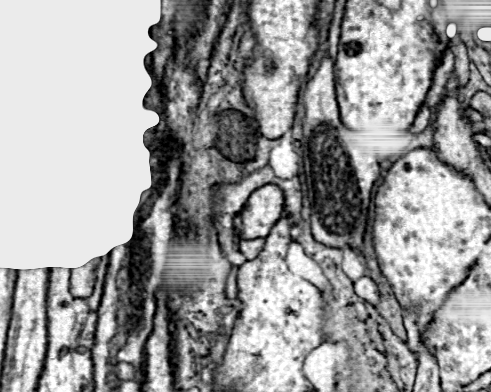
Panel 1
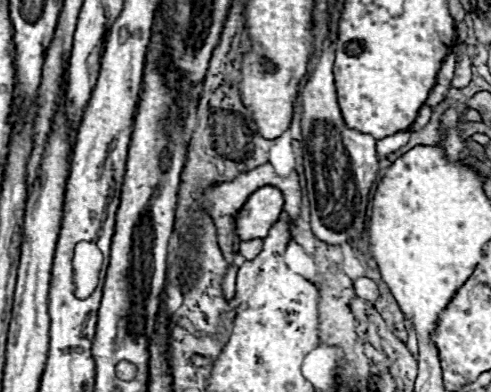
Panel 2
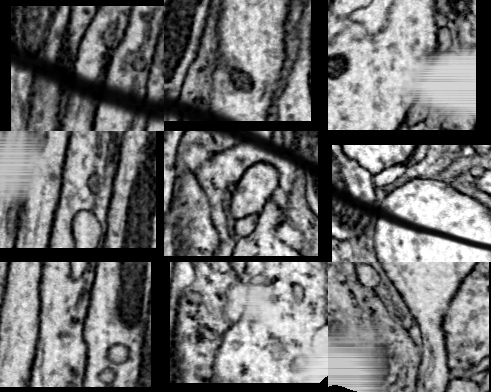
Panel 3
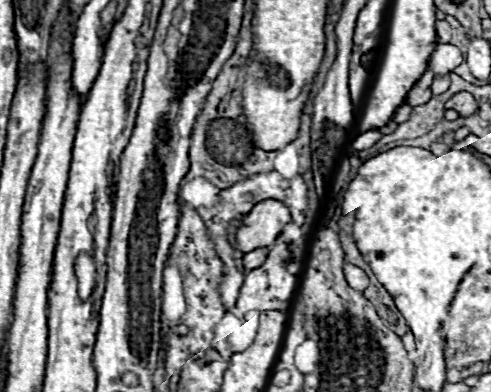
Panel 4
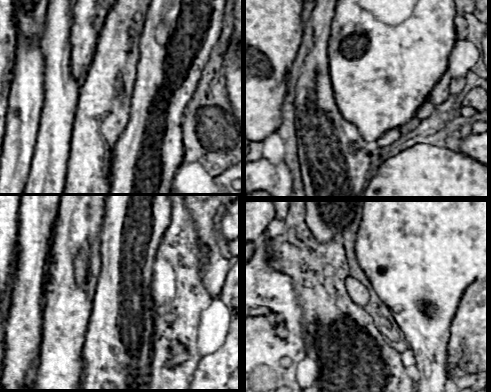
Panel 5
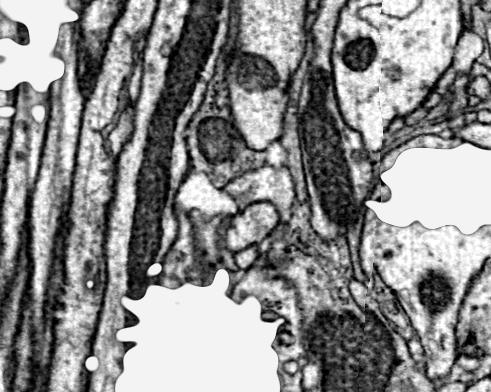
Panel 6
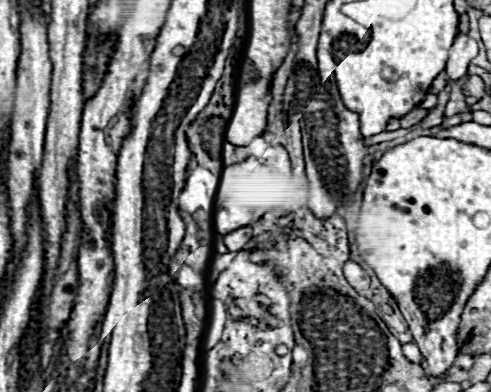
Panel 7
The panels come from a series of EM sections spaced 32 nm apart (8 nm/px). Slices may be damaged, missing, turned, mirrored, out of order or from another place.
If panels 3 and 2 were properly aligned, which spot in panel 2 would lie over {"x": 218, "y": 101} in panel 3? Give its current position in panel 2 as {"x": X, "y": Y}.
{"x": 244, "y": 85}

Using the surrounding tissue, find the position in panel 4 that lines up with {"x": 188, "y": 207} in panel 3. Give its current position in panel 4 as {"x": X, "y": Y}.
{"x": 193, "y": 239}

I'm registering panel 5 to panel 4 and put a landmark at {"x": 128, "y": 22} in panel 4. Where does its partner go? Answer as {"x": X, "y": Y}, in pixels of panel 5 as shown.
{"x": 122, "y": 11}

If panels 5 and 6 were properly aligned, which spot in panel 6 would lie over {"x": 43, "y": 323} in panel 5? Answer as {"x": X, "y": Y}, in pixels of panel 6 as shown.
{"x": 51, "y": 335}

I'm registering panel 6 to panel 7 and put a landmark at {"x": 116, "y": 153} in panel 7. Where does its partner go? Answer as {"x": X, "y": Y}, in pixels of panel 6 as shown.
{"x": 115, "y": 155}

